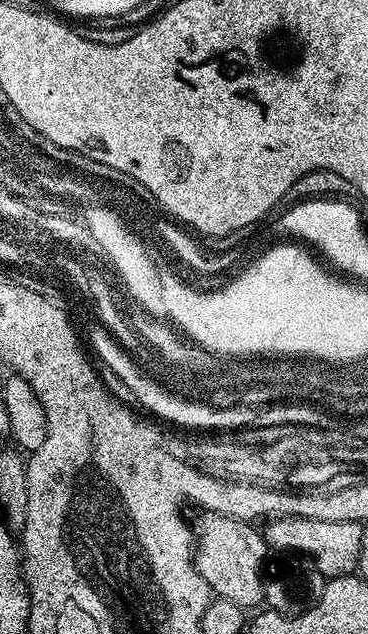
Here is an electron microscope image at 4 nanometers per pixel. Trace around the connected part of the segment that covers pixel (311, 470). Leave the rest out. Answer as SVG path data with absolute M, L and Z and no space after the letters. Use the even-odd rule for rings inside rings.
M329 429L318 430L315 438L311 438L312 434L307 431L296 433L299 433L296 437L283 437L279 445L265 450L264 458L261 454L254 453L250 444L206 439L196 443L195 450L189 454L189 460L195 468L202 469L211 477L234 479L240 483L283 487L288 481L291 484L288 486L295 491L315 491L320 487L330 486L330 481L338 475L339 468L343 465L342 459L339 458L339 445L335 442L336 434Z

